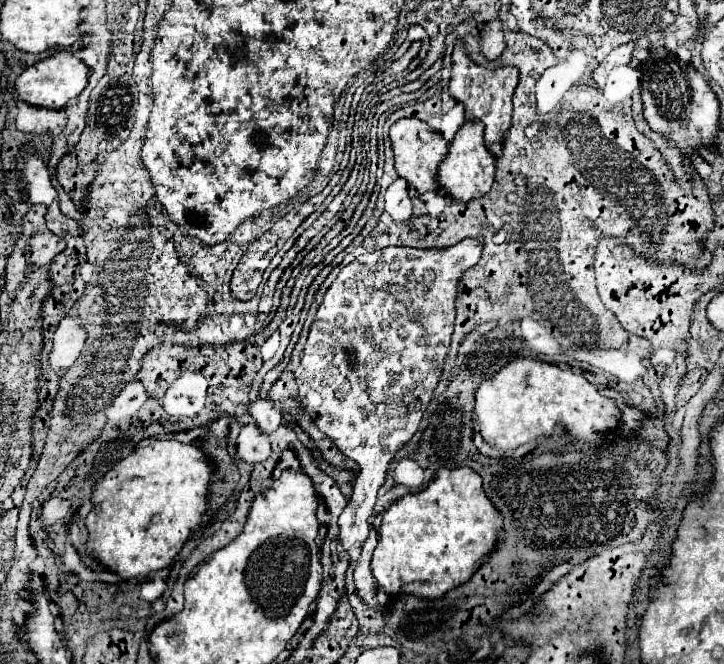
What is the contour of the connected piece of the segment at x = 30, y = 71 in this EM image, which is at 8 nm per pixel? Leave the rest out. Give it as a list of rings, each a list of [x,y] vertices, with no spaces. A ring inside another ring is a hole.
[[[60,50],[46,60],[40,60],[38,64],[26,68],[16,78],[16,92],[20,100],[26,104],[40,104],[44,108],[64,108],[72,98],[76,98],[88,84],[88,66],[78,60],[72,52]]]

